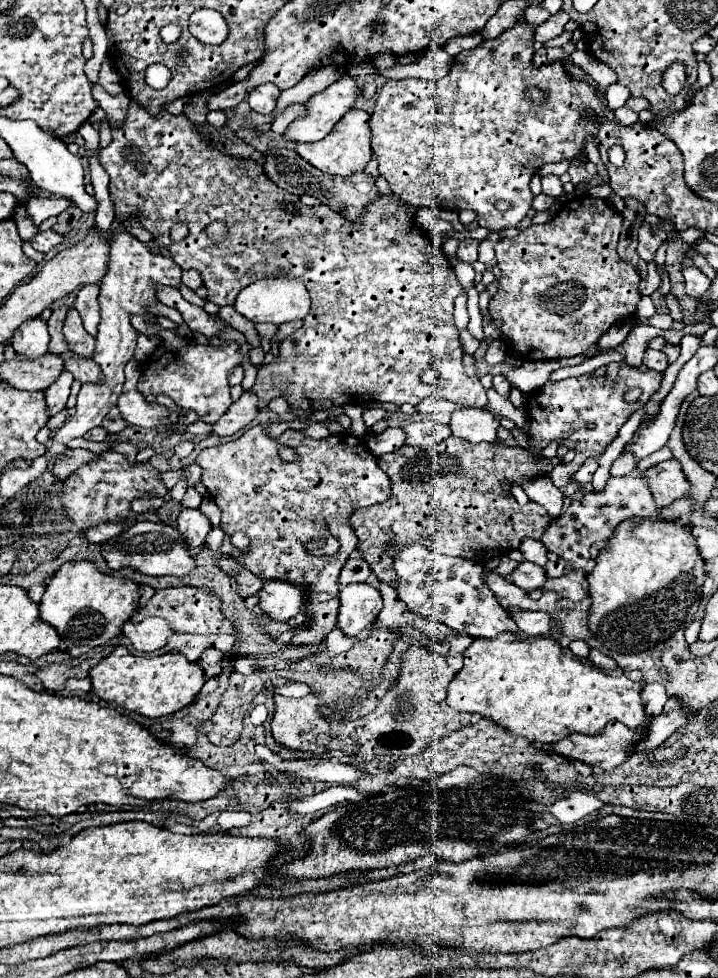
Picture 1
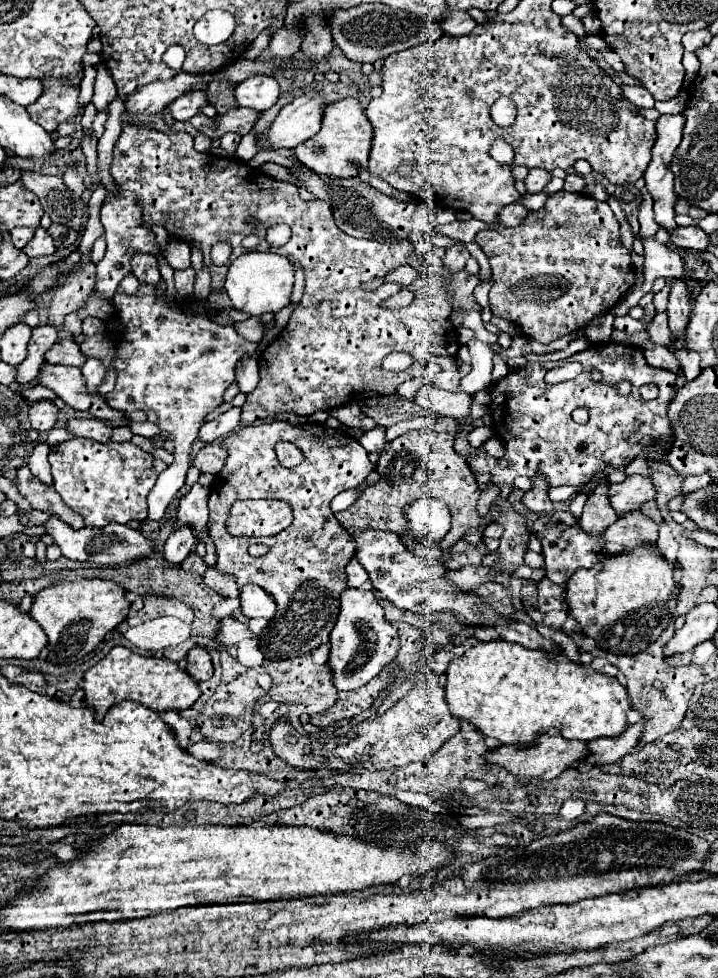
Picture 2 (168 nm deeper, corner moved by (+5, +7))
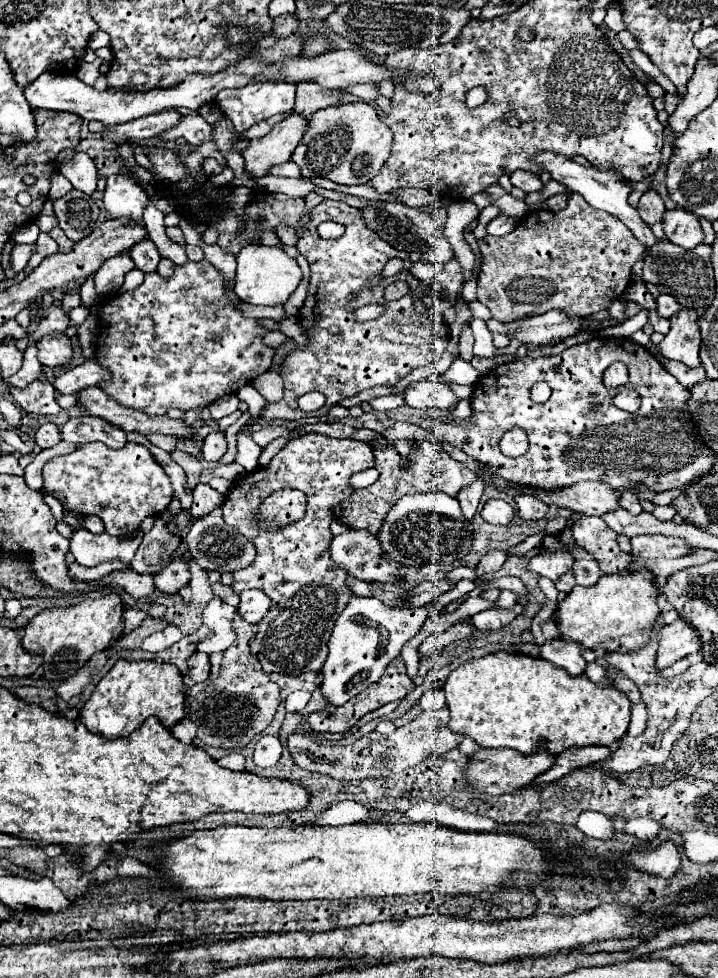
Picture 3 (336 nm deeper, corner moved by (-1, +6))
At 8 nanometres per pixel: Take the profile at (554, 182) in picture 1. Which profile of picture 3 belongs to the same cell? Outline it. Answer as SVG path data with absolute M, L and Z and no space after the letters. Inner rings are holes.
M518 170L510 176L510 182L512 186L524 190L524 192L540 192L544 188L542 180L538 174L532 174L532 172L524 172L524 170Z

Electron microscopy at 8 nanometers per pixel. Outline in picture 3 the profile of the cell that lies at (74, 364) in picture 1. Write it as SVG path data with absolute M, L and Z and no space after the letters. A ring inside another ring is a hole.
M50 334L38 342L38 360L44 366L68 366L72 358L72 344L66 334Z

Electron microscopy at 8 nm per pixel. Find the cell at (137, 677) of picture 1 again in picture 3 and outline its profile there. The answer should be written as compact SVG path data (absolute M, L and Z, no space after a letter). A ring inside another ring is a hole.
M120 658L108 672L106 676L96 684L92 696L86 700L84 708L80 710L80 722L94 734L102 734L106 738L120 738L120 736L128 736L130 732L134 732L134 728L138 728L148 716L156 716L162 724L166 724L168 728L172 728L176 722L180 722L184 718L184 710L186 710L186 692L184 688L184 678L180 674L180 670L172 664L166 662L154 662L154 660L124 660Z

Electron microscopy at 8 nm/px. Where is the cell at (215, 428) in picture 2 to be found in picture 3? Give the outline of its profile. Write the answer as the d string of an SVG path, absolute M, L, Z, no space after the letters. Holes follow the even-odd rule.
M212 430L202 444L202 458L208 462L218 462L226 454L224 430Z

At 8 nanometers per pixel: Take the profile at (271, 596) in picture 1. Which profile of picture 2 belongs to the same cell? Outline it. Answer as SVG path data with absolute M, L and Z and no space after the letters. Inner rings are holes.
M244 585L240 591L240 603L242 603L242 613L252 619L252 617L262 617L262 619L272 619L276 611L274 599L262 591L258 585Z

